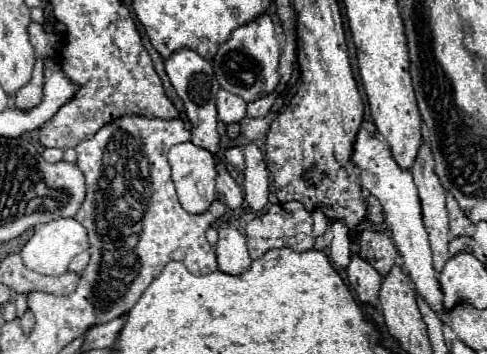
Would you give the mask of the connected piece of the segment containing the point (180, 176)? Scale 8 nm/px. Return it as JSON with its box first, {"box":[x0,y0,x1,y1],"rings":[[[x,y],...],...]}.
{"box":[168,142,216,214],"rings":[[[184,142],[184,144],[176,144],[168,152],[168,162],[172,166],[172,182],[178,192],[178,202],[182,204],[182,208],[190,214],[208,212],[210,204],[214,204],[214,200],[216,200],[216,190],[214,190],[216,160],[214,160],[214,156],[208,150],[194,146],[192,142]]]}

